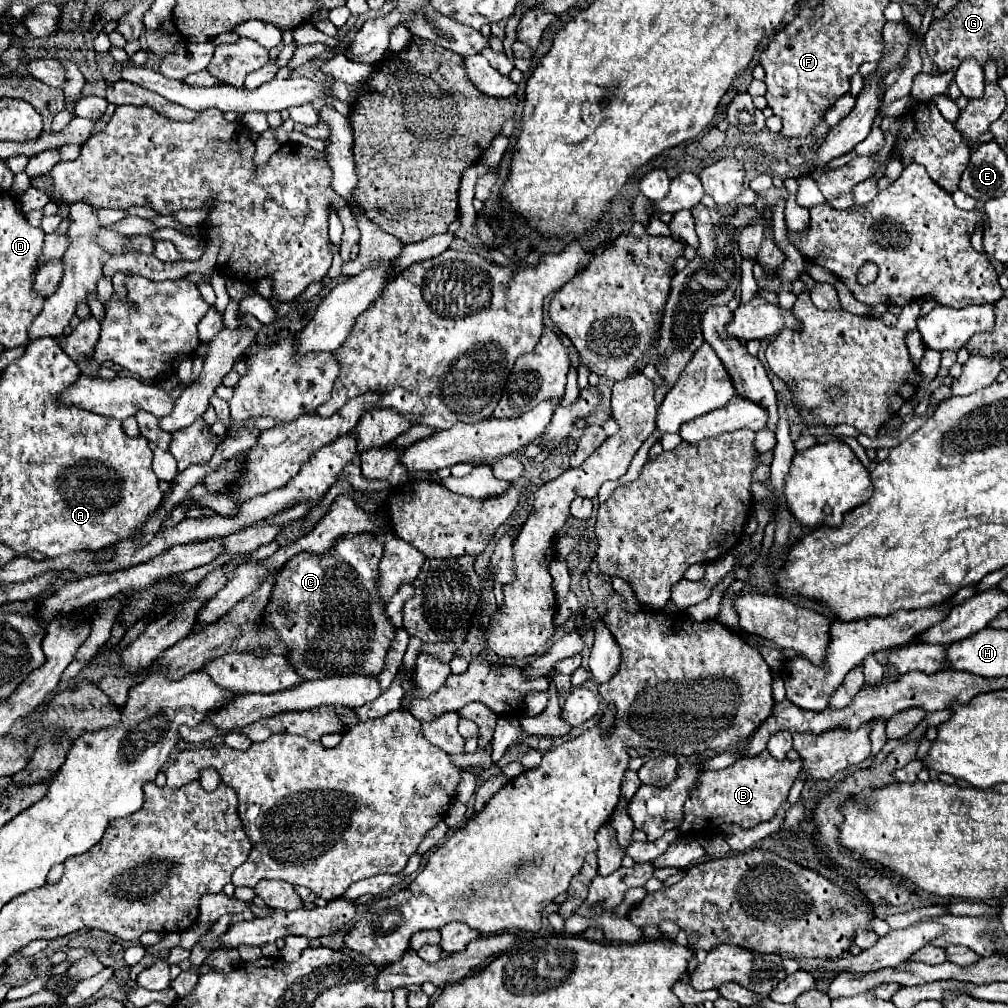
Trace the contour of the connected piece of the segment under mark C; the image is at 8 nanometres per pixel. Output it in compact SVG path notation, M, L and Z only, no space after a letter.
M371 533L349 535L339 539L329 553L299 553L291 557L283 565L281 573L277 573L265 617L269 617L269 623L277 629L279 639L289 647L289 661L297 665L297 671L305 679L325 679L329 675L345 673L381 673L389 643L395 633L395 627L385 617L385 609L377 601L375 593L381 553L383 543L377 541Z

